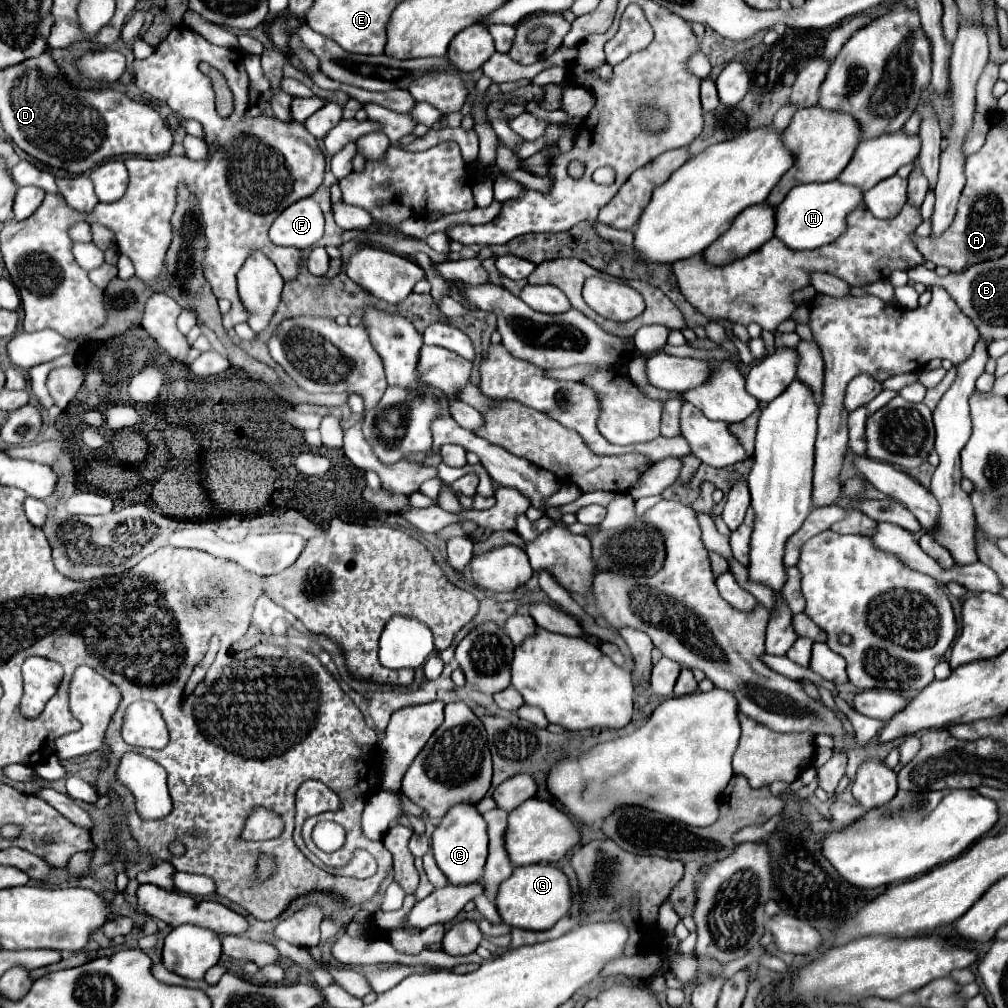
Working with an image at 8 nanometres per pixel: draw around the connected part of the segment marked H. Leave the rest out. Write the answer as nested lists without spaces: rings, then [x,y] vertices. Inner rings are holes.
[[[838,181],[830,183],[808,183],[796,185],[776,207],[776,229],[778,237],[788,249],[816,249],[836,241],[846,231],[846,215],[862,201],[862,191],[852,185],[842,185]]]

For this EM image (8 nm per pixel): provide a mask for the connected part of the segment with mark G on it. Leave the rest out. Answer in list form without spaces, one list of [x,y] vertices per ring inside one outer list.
[[[526,865],[516,867],[514,873],[500,885],[496,907],[502,915],[504,923],[510,927],[530,929],[530,931],[544,931],[550,929],[560,917],[564,917],[570,909],[570,887],[566,875],[554,865]]]

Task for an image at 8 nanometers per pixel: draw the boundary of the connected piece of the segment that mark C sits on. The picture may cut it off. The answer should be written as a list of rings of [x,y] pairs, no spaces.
[[[470,803],[454,805],[444,817],[442,823],[432,833],[432,853],[440,871],[448,877],[452,885],[472,885],[482,879],[486,855],[488,855],[488,835],[482,815]]]

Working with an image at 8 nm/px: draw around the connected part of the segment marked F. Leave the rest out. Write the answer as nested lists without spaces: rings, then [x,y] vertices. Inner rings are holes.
[[[312,197],[284,209],[270,227],[270,241],[274,245],[308,249],[324,235],[324,215]]]

